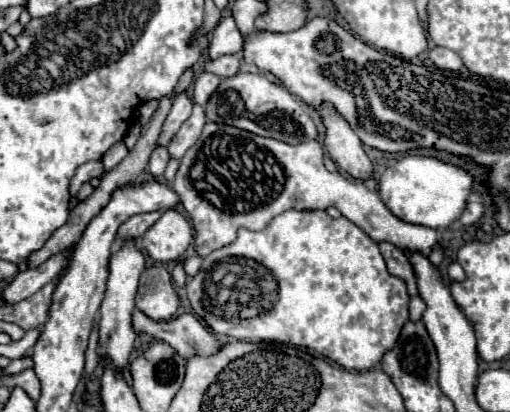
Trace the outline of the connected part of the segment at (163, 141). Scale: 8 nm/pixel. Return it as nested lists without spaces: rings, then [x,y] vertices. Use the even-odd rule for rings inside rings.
[[[182,91],[182,95],[178,95],[174,99],[174,105],[172,105],[172,109],[170,109],[170,113],[168,113],[166,121],[164,121],[164,129],[160,133],[160,141],[158,141],[160,145],[168,145],[170,143],[170,139],[176,135],[180,125],[190,117],[192,105],[194,103],[192,103],[188,91]]]

